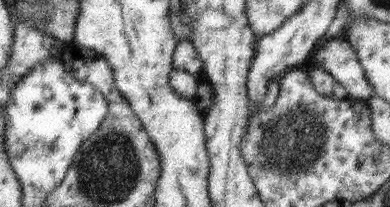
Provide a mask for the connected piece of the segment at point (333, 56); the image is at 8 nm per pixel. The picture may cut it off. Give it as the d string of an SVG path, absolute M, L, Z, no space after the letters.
M334 38L322 41L316 46L305 67L326 70L352 99L367 100L374 97L374 90L366 80L358 56L347 41L334 41Z

